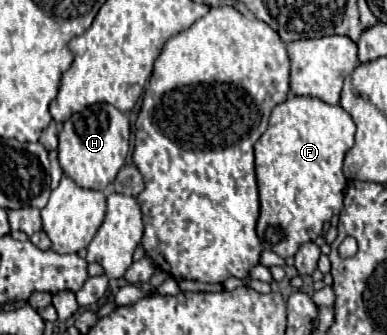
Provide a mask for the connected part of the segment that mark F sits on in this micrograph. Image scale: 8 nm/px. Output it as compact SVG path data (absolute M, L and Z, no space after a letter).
M289 96L271 112L265 134L255 144L255 174L259 186L261 214L257 220L257 236L265 250L289 258L295 256L301 244L317 240L325 220L333 218L343 208L347 178L343 176L343 158L353 148L355 124L341 106L331 106L319 98Z

